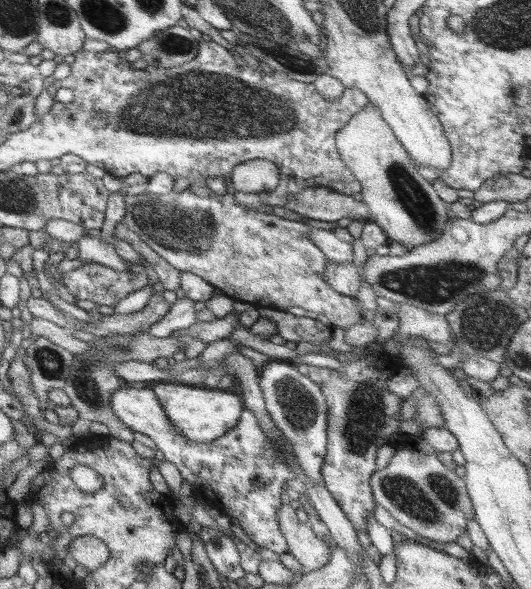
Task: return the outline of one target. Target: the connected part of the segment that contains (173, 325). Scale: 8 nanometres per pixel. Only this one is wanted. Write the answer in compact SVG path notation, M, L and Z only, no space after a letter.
M183 296L181 300L175 300L173 306L169 308L169 312L165 314L165 318L159 320L157 324L153 324L153 326L147 330L147 334L157 336L157 338L169 338L175 330L189 328L191 324L197 322L193 308L195 308L195 304L193 304L193 300L189 300L187 296Z

